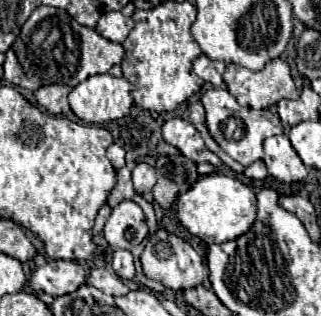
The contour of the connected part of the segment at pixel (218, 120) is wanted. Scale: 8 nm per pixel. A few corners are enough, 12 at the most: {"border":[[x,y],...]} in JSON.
{"border":[[227,89],[201,95],[205,125],[241,165],[263,159],[283,125],[269,109],[241,107]]}

